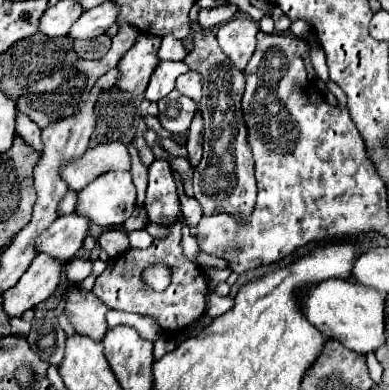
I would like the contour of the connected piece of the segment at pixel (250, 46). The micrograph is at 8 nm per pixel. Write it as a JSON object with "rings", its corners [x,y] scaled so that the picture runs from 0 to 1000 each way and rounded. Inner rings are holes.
{"rings":[[[602,44],[566,64],[555,100],[560,100],[571,131],[591,146],[591,156],[612,177],[627,177],[632,162],[643,156],[643,146],[658,126],[663,79],[668,79],[663,59],[643,44]]]}

